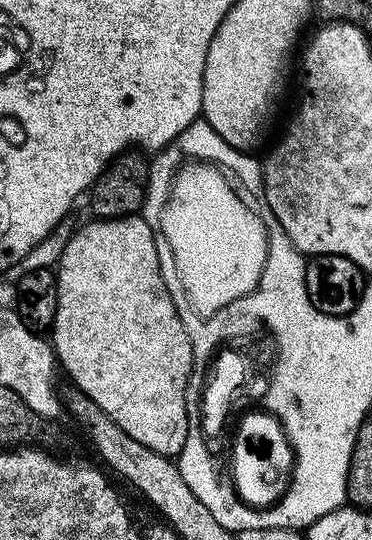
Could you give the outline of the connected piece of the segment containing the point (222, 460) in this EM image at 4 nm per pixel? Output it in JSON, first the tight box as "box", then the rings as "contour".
{"box":[210,415,295,512],"contour":[[[244,415],[244,418],[240,421],[235,422],[234,429],[236,429],[236,434],[233,435],[232,438],[229,439],[228,445],[224,441],[212,441],[210,445],[210,451],[213,455],[213,458],[216,462],[217,470],[219,470],[219,487],[222,491],[222,495],[226,499],[226,507],[250,507],[250,511],[255,512],[269,512],[274,511],[281,503],[287,495],[290,495],[293,487],[294,480],[294,458],[292,452],[295,448],[295,442],[291,442],[291,436],[288,431],[282,427],[282,421],[270,421],[268,417],[260,417],[260,415]]]}

